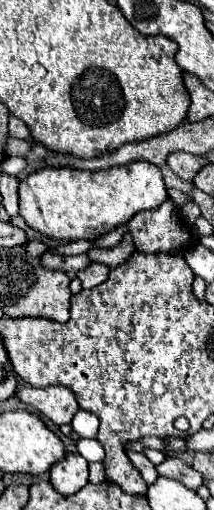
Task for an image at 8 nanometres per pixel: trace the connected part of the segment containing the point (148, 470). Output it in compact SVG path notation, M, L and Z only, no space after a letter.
M128 450L128 458L130 458L130 460L132 460L132 464L138 468L138 472L142 474L142 478L144 478L144 482L146 482L148 486L156 482L156 478L158 478L156 466L154 466L154 464L144 456L144 454L134 452L134 450Z

